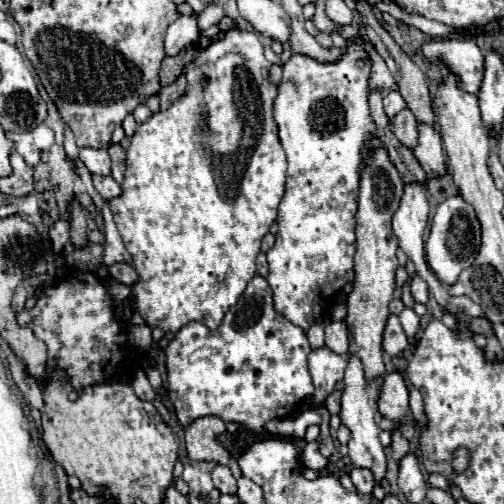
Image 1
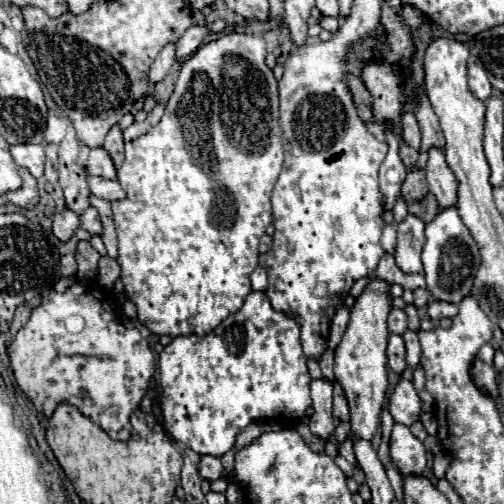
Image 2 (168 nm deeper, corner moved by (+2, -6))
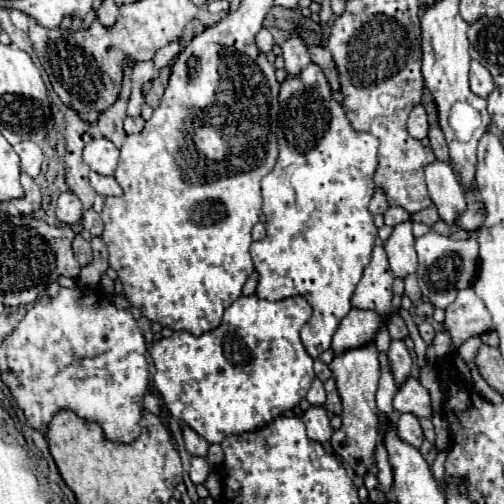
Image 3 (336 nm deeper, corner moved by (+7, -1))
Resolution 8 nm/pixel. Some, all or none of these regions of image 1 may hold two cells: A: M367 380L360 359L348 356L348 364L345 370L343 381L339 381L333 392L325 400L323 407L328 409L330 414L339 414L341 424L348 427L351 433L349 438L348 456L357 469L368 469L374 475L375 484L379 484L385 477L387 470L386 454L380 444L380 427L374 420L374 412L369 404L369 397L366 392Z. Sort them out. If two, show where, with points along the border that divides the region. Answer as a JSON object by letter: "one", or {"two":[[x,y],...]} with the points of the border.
{"A":{"two":[[343,380],[344,387],[340,399],[339,413]]}}

